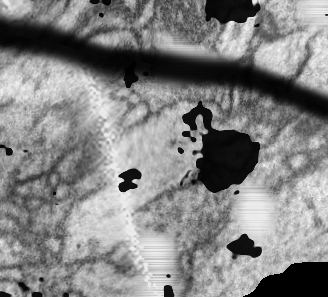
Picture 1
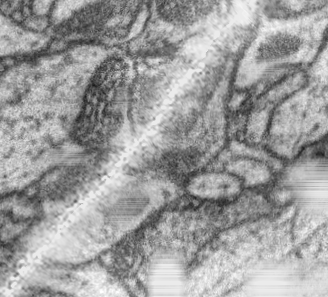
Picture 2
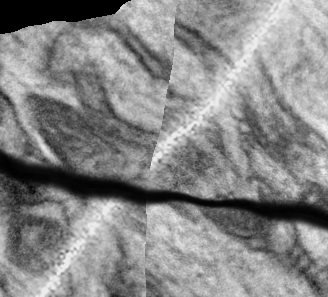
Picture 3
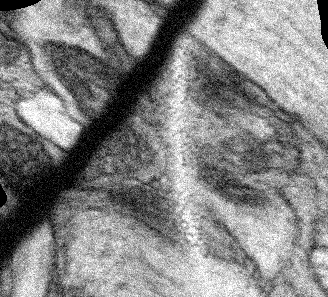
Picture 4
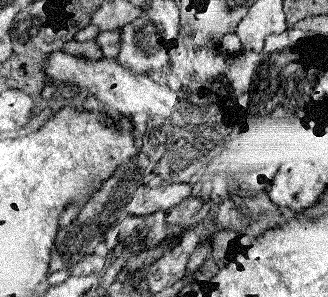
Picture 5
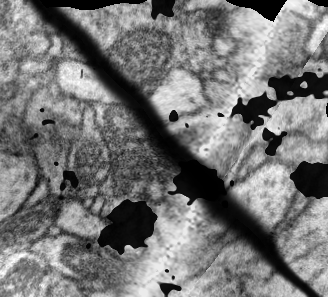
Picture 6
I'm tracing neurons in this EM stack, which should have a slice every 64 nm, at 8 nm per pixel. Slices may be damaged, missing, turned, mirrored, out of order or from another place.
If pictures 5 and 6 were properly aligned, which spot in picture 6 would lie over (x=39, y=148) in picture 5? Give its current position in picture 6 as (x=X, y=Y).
(x=2, y=146)

